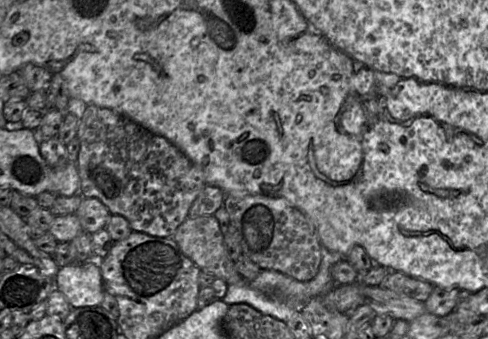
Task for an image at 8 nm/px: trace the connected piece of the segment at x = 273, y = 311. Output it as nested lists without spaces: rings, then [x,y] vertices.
[[[322,245],[321,247],[321,262],[319,265],[319,269],[317,274],[314,278],[309,281],[298,281],[288,275],[285,275],[281,272],[275,270],[262,270],[258,274],[258,276],[252,281],[241,280],[238,283],[228,284],[228,289],[225,296],[222,298],[222,301],[225,302],[227,305],[233,305],[237,303],[245,303],[264,315],[272,316],[275,319],[278,319],[283,322],[287,322],[291,316],[299,310],[303,304],[305,304],[308,300],[313,297],[323,297],[325,296],[330,290],[332,290],[337,284],[333,280],[331,276],[331,268],[332,266],[338,261],[338,257],[344,256],[337,256],[326,247]]]

